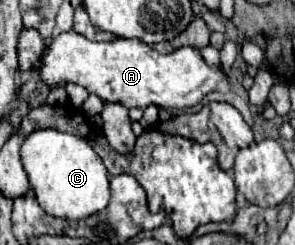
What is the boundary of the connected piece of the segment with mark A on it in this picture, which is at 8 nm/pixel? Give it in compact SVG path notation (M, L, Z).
M75 31L61 33L57 39L53 39L53 43L49 45L49 53L41 57L41 61L35 67L41 71L41 79L51 87L59 83L77 83L85 87L89 93L101 97L105 103L111 101L111 103L121 103L125 107L141 107L141 109L149 105L157 105L165 109L195 107L207 93L217 89L219 81L229 79L227 71L221 65L217 67L207 65L195 47L179 47L171 53L157 53L153 47L141 43L139 39L115 39L113 43L99 43L99 41L89 41L87 37Z

